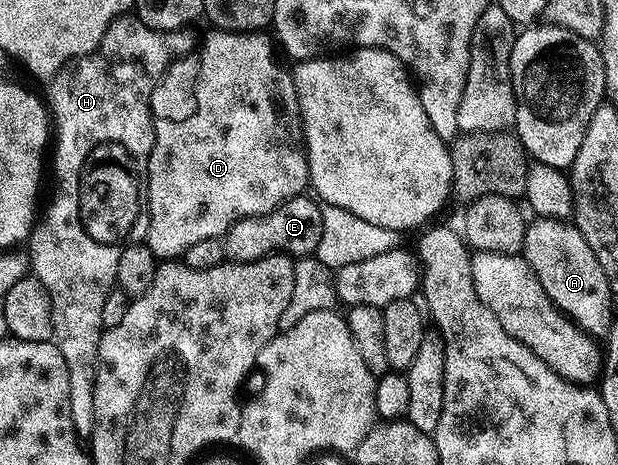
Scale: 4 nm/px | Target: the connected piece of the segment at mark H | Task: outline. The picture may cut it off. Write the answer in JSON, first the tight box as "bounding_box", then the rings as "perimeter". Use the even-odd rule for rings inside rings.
{"bounding_box":[27,16,195,440],"perimeter":[[[135,16],[119,17],[109,25],[107,32],[103,36],[103,40],[97,45],[97,49],[94,50],[92,54],[88,54],[85,58],[78,58],[77,61],[70,62],[67,66],[62,66],[61,71],[53,77],[47,86],[47,89],[49,89],[49,94],[47,93],[47,105],[52,121],[55,123],[55,141],[51,146],[53,195],[50,196],[49,203],[47,203],[46,206],[44,203],[43,213],[40,215],[39,221],[34,225],[33,231],[29,233],[27,239],[27,253],[32,277],[37,278],[39,284],[43,284],[43,288],[47,288],[47,296],[51,296],[51,320],[53,321],[52,341],[57,344],[59,352],[63,354],[64,363],[67,364],[67,377],[70,385],[71,420],[73,421],[73,427],[75,428],[77,437],[81,440],[89,440],[93,437],[93,425],[95,424],[95,384],[93,381],[95,380],[95,372],[97,371],[99,340],[105,330],[102,321],[103,302],[107,300],[108,294],[115,288],[115,283],[117,281],[117,265],[119,264],[119,256],[121,255],[121,251],[116,245],[97,243],[81,226],[78,185],[80,184],[82,163],[91,150],[101,142],[114,142],[115,144],[122,145],[123,148],[129,150],[134,159],[148,159],[151,148],[153,147],[153,141],[155,140],[155,119],[152,114],[152,108],[149,107],[149,97],[151,96],[152,89],[155,88],[156,81],[159,80],[162,72],[164,72],[172,62],[176,61],[177,58],[194,53],[195,42],[193,46],[193,32],[194,31],[189,28],[183,30],[152,30],[144,26]]]}

